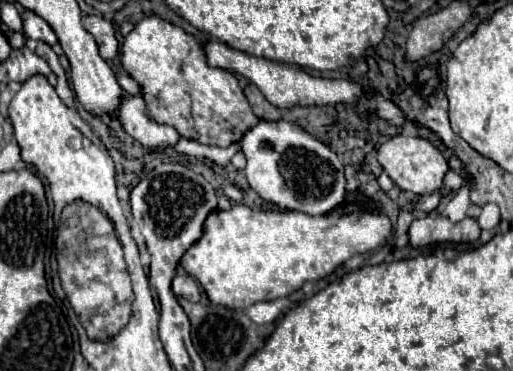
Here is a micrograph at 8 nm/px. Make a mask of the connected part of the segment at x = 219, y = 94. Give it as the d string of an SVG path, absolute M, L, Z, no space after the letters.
M148 16L134 26L124 38L120 60L124 70L142 86L148 116L176 128L184 138L202 144L230 146L260 122L236 76L224 68L210 68L202 44L180 26L158 16Z

